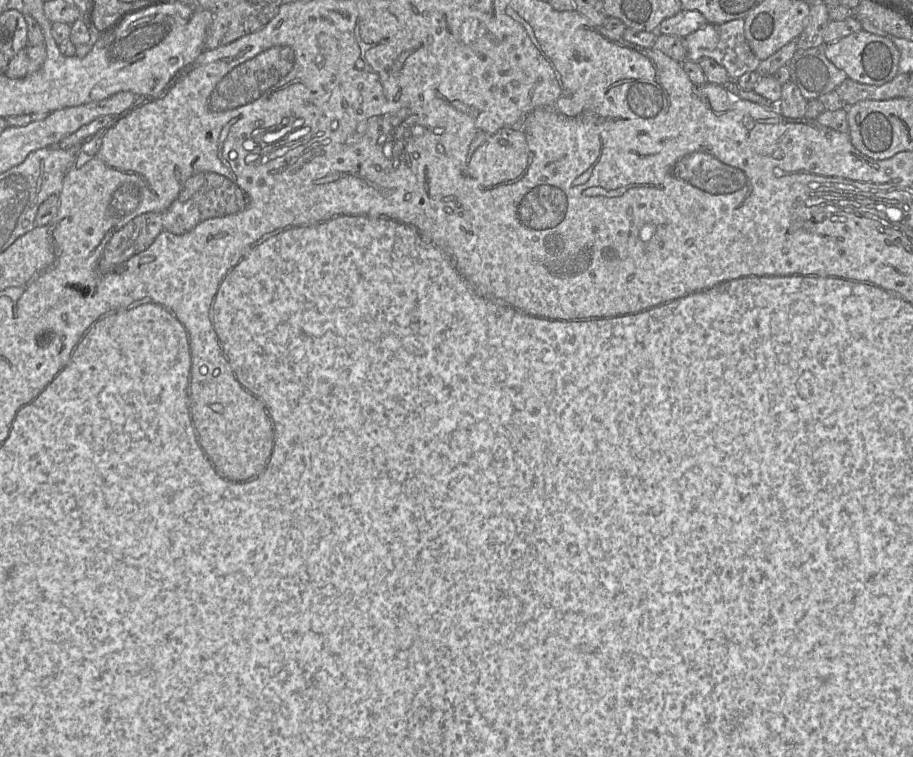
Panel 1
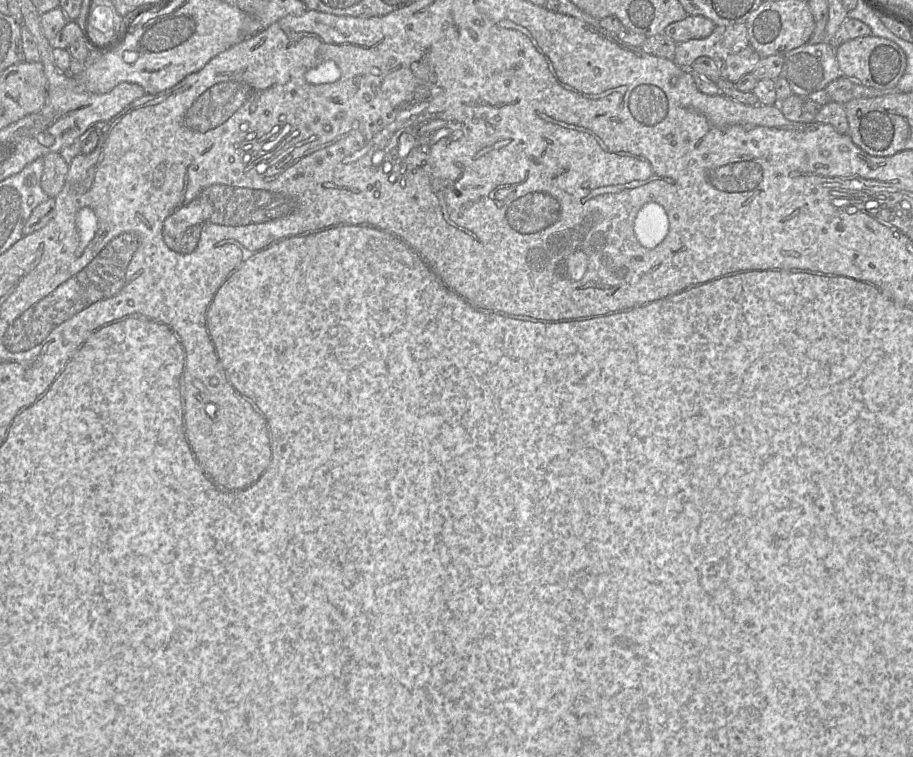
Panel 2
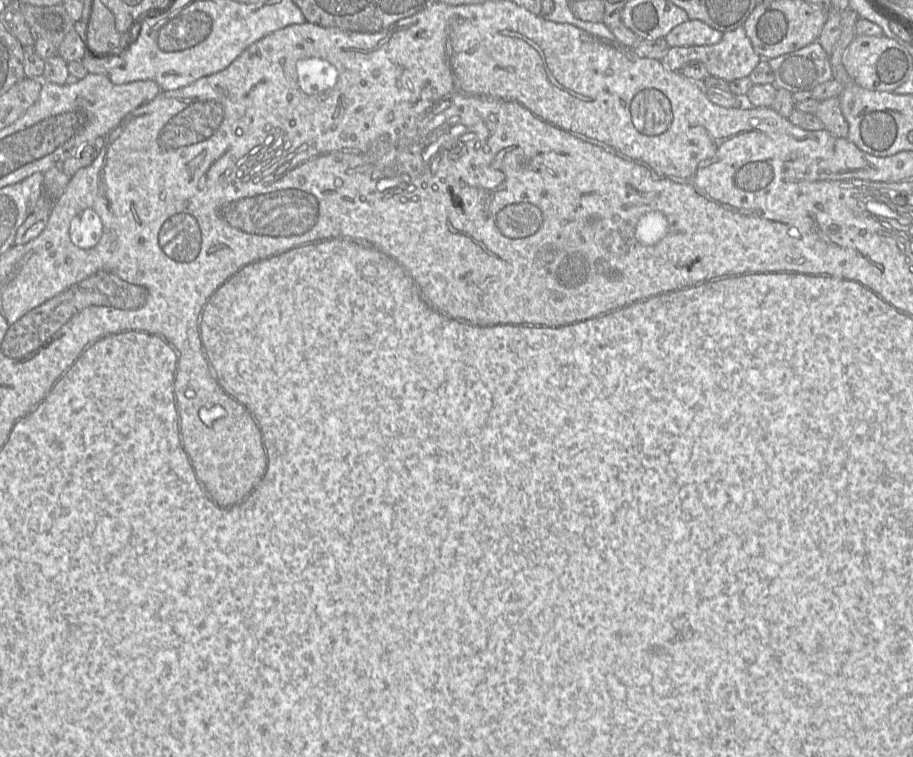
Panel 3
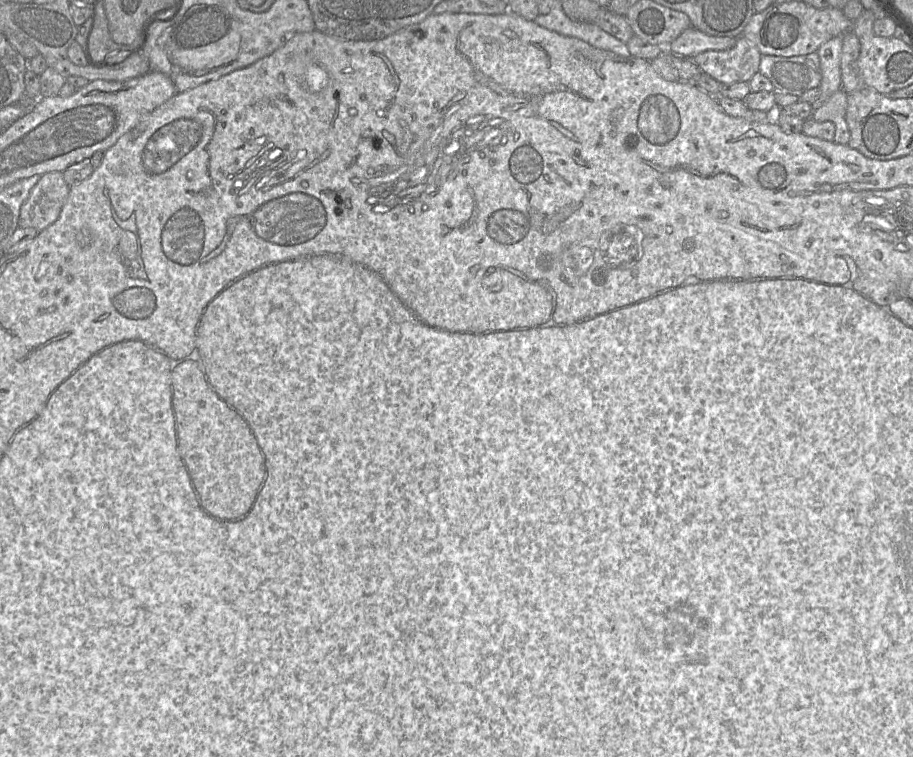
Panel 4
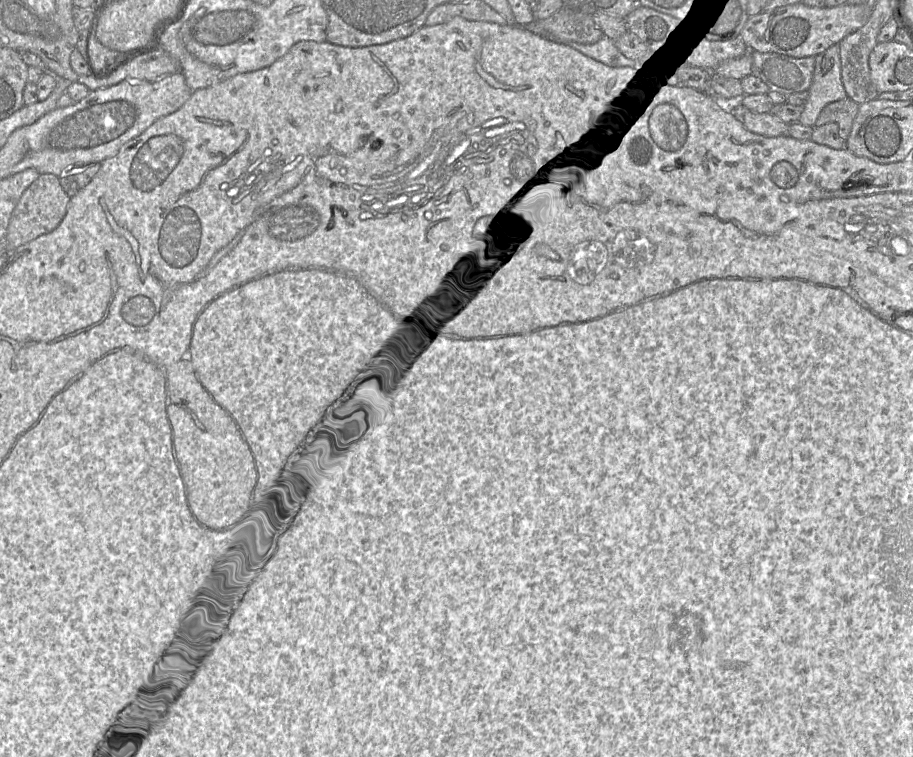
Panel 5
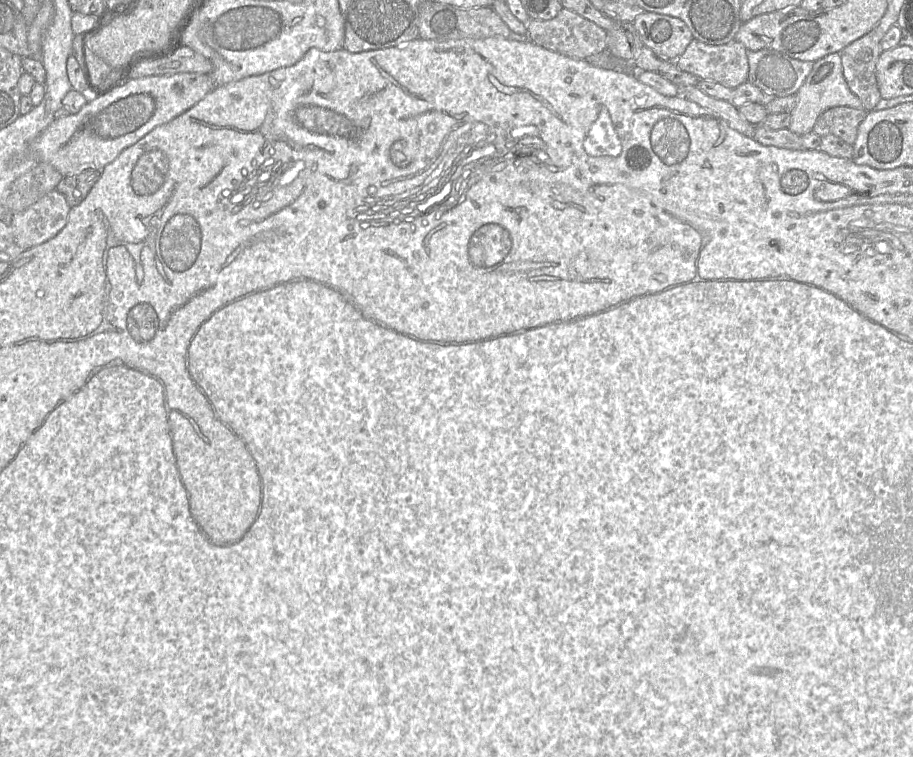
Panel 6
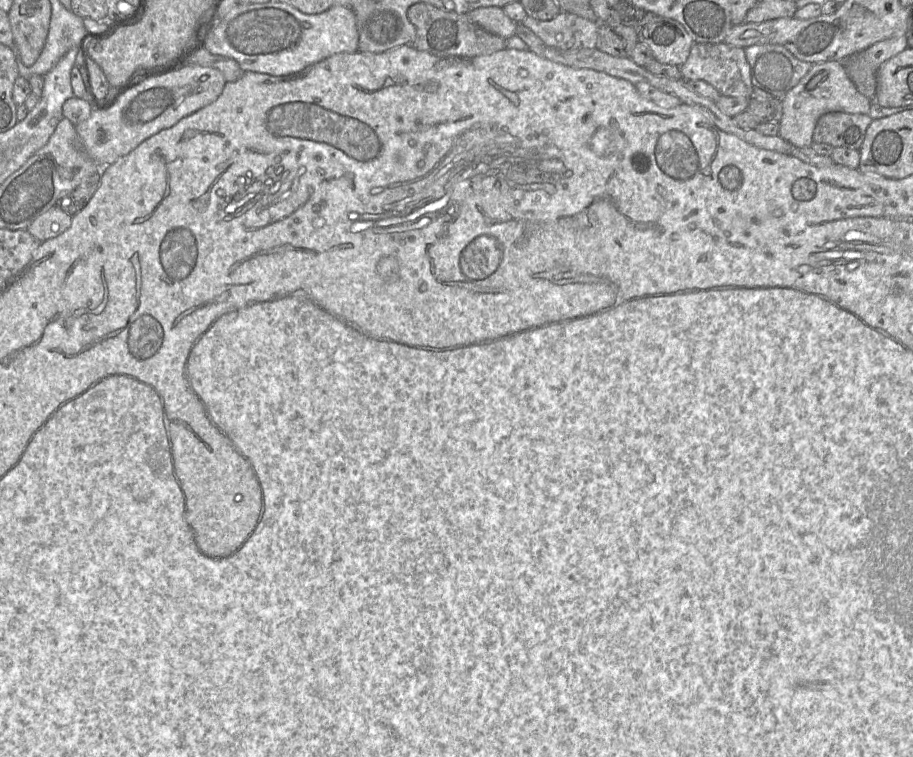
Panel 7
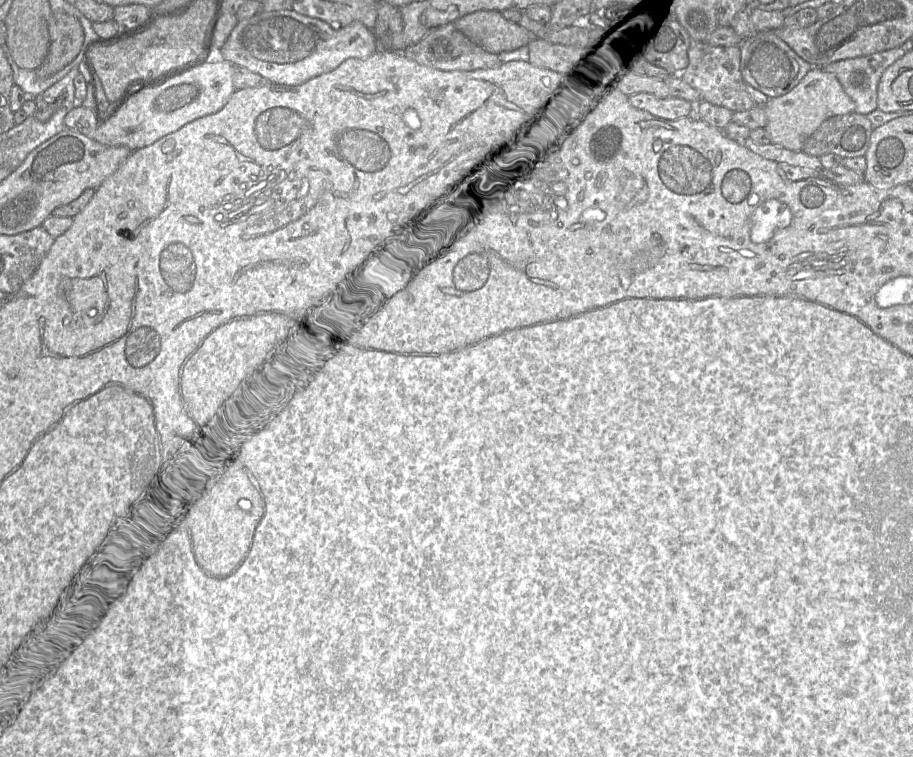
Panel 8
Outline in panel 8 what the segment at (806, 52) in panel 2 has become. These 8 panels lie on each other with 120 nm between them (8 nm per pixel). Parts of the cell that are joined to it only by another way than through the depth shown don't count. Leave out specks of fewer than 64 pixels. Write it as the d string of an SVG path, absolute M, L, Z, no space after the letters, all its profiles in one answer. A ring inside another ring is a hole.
M766 31L743 40L741 50L741 73L746 84L767 95L778 98L790 92L813 68L800 58L775 31Z

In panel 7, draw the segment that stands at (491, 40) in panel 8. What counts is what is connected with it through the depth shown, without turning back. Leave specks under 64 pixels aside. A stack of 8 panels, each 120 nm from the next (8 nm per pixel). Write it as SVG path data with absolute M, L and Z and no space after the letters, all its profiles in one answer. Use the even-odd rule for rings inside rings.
M480 7L467 15L473 23L504 39L509 39L516 34L517 23L505 14L503 8Z

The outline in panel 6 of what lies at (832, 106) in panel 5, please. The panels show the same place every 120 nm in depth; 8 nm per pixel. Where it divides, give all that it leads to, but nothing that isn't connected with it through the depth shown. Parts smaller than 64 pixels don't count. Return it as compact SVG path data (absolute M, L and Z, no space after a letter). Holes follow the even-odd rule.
M833 107L819 116L812 132L820 137L832 134L847 144L853 145L857 137L858 127L866 116L867 111L864 109Z

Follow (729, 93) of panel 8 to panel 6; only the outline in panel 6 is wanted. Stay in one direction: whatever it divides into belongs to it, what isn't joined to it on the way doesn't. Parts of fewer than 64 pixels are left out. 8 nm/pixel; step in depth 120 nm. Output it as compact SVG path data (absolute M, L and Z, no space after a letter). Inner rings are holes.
M694 38L674 63L701 80L710 80L731 89L748 81L747 48L737 41L710 45Z

